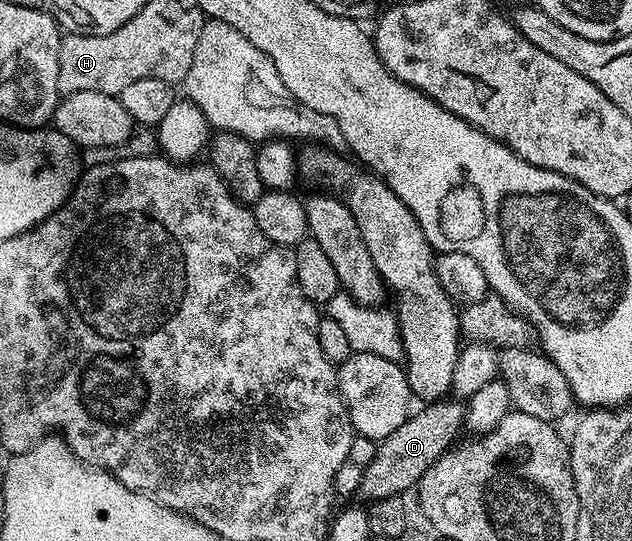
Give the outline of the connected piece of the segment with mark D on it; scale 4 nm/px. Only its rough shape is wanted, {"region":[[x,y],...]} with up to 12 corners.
{"region":[[427,403],[377,443],[357,497],[405,495],[465,425],[465,405]]}

